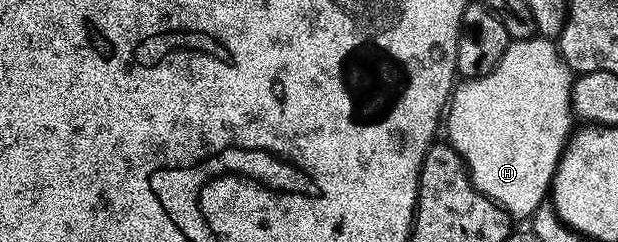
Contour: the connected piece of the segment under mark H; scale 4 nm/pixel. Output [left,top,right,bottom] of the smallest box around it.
[443,36,575,219]

